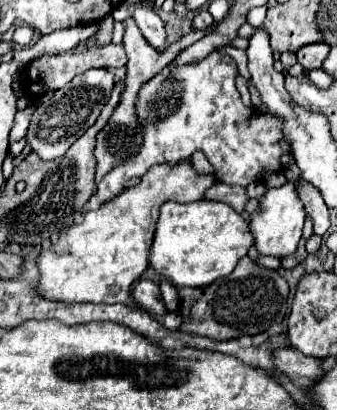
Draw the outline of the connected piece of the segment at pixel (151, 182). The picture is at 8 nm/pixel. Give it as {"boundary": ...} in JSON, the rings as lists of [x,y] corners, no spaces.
{"boundary":[[[179,163],[175,167],[169,167],[169,165],[151,167],[141,177],[139,185],[123,189],[121,195],[103,203],[97,211],[87,211],[83,217],[83,223],[71,225],[67,233],[59,235],[59,243],[41,249],[41,253],[37,255],[37,267],[39,267],[39,281],[35,287],[37,295],[41,295],[47,301],[61,301],[67,305],[87,303],[87,301],[89,303],[129,303],[129,287],[149,267],[149,249],[155,233],[155,221],[159,217],[159,207],[165,201],[177,201],[177,203],[199,201],[213,183],[215,183],[213,175],[197,175],[191,163]]]}

